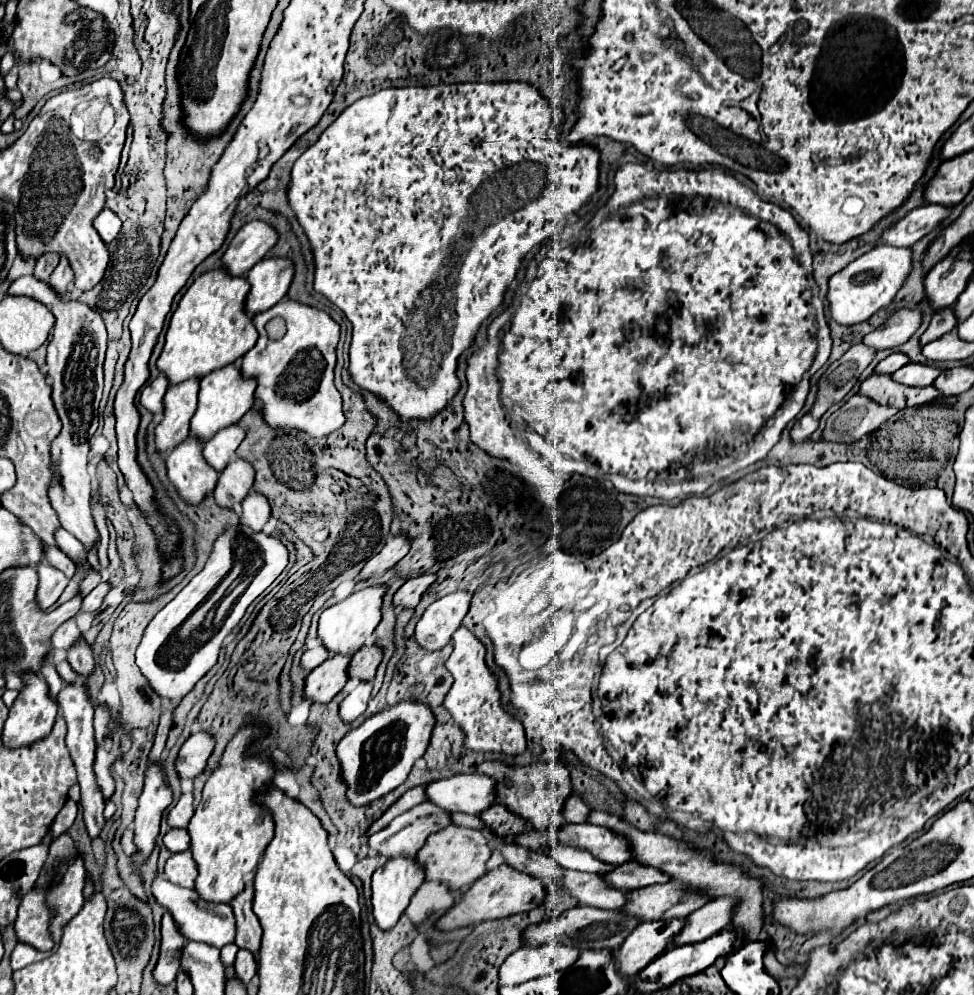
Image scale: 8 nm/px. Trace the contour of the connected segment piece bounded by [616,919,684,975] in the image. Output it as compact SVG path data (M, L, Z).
M670 919L670 921L650 921L638 925L622 943L616 947L616 965L620 965L620 973L632 973L636 975L640 969L644 969L650 961L654 961L660 953L664 953L670 937L678 933L684 925L684 919Z

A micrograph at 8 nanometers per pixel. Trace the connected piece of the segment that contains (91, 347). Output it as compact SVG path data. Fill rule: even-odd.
M34 275L18 277L10 283L8 295L26 295L48 307L56 317L52 339L48 343L48 379L52 385L52 401L62 421L60 435L52 441L50 471L52 481L48 485L48 499L54 507L60 525L78 537L88 549L98 543L98 533L90 515L90 475L86 471L90 437L98 427L98 403L102 397L102 363L106 353L106 327L96 311L78 301L62 301L48 283L38 281Z

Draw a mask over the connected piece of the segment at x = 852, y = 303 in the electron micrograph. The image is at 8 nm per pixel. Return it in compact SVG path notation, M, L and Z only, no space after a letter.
M878 245L864 253L852 265L846 265L840 273L834 273L828 281L828 307L832 319L840 325L856 325L870 319L878 309L886 307L896 291L902 287L906 275L912 269L912 251L906 247Z

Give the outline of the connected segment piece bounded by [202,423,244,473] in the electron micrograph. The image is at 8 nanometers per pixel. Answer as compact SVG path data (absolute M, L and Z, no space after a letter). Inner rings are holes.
M230 425L226 429L222 429L220 433L216 433L208 443L204 443L204 459L206 463L216 471L222 473L222 469L232 461L238 445L244 439L244 427Z

